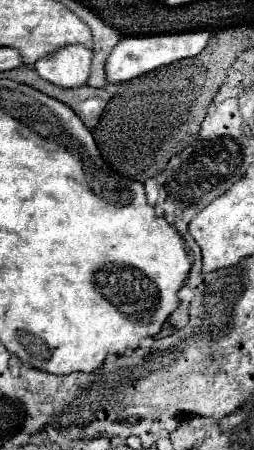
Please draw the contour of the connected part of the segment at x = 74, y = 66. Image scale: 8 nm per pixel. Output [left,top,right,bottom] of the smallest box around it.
[33,45,91,89]

